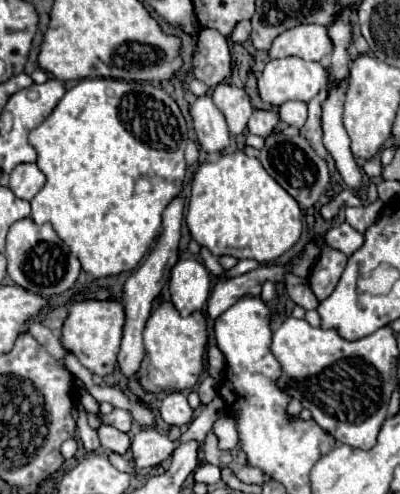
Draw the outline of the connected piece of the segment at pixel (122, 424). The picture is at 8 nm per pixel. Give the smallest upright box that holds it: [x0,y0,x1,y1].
[101,408,133,432]

